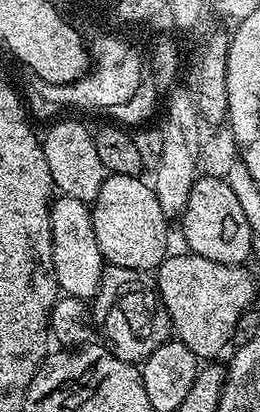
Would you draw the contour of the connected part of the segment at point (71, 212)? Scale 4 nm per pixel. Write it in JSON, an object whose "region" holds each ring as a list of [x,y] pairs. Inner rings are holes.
{"region":[[[61,195],[52,200],[49,216],[53,238],[53,268],[58,288],[70,299],[92,300],[92,295],[102,290],[101,274],[107,264],[101,256],[99,241],[95,241],[95,225],[90,204],[75,201],[75,197]]]}

